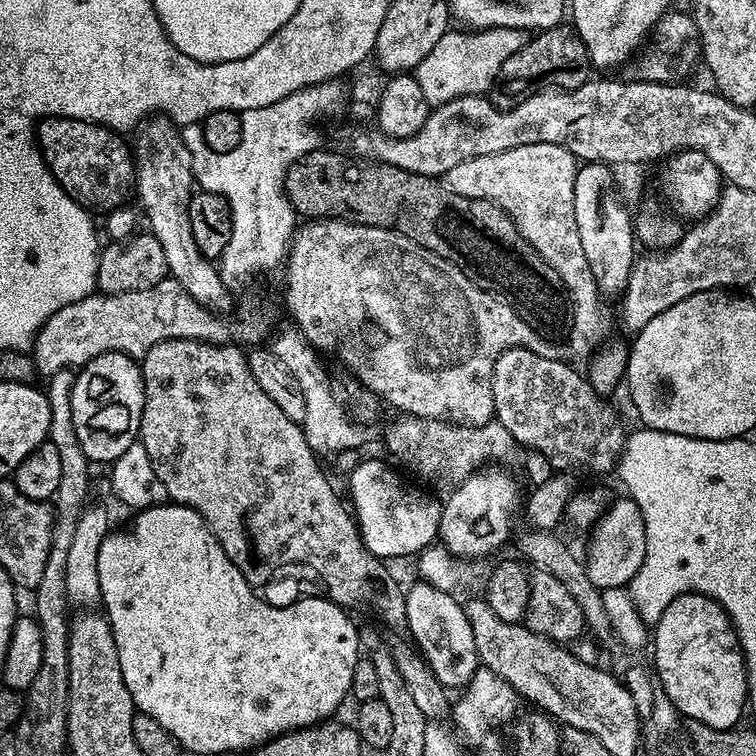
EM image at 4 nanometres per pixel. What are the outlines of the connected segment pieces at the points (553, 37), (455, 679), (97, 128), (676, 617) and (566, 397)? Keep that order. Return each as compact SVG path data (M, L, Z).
M561 22L555 28L537 31L533 38L525 39L523 46L500 64L496 80L490 89L490 99L498 108L513 108L533 92L548 89L567 90L585 84L590 78L588 48L576 29Z
M416 582L412 589L409 587L404 598L408 619L407 635L412 635L413 641L420 640L420 655L438 682L442 682L442 686L449 690L460 690L467 686L478 667L474 630L470 630L470 622L461 601L456 600L459 599L454 598L453 593L443 592L423 582Z
M45 116L38 124L38 143L40 153L44 155L49 170L54 178L85 210L95 210L107 214L112 209L127 205L128 195L133 195L136 187L134 171L134 152L126 141L120 137L119 131L103 124L93 124L91 120L71 120L68 116Z
M687 592L674 598L654 626L654 635L650 640L651 652L656 659L654 671L660 678L660 684L681 717L715 728L735 728L741 723L740 715L748 704L748 667L740 648L740 639L736 637L736 628L728 612L716 600L700 592Z
M529 348L503 352L492 375L495 423L506 426L517 445L544 454L553 469L613 471L624 452L624 424L604 401L607 399L592 389L587 375L579 376L571 367L575 368L563 359L551 360Z

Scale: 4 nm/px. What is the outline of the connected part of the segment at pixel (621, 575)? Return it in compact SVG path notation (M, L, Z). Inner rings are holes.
M622 496L615 499L601 519L591 529L590 542L588 544L588 554L584 556L587 577L594 586L606 589L614 589L629 585L643 566L646 556L646 530L645 520L642 518L642 512L638 509L638 504L629 496Z

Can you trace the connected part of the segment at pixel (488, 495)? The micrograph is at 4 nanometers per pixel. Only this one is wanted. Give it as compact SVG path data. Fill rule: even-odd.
M485 466L477 472L471 472L465 480L459 481L456 488L443 501L440 509L440 531L438 540L443 547L448 548L455 556L463 560L478 560L488 558L491 552L496 552L508 540L508 523L516 503L521 503L520 488L516 480L507 472L504 466Z

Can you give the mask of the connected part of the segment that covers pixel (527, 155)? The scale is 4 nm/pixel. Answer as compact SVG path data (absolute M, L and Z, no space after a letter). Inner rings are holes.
M538 142L518 146L510 150L502 150L498 154L482 154L478 158L466 158L466 162L458 162L458 166L450 166L442 177L446 190L462 194L464 197L487 199L499 205L509 217L521 236L530 238L533 248L542 250L544 257L556 268L556 272L564 280L564 287L570 293L570 320L572 316L572 333L568 336L568 356L572 362L587 361L606 340L612 328L612 320L604 309L606 303L600 288L596 284L594 274L590 270L590 262L586 262L586 254L582 254L582 241L578 238L578 226L574 215L574 182L578 161L570 150L550 142Z

